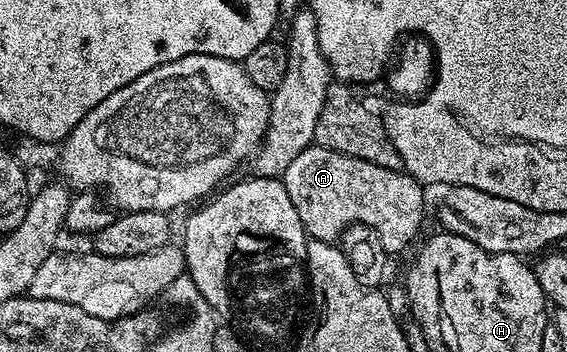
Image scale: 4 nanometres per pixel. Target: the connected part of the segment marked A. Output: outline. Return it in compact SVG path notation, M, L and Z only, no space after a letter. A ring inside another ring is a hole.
M312 145L289 161L281 178L285 193L289 193L289 201L293 201L308 236L320 243L335 243L350 223L364 223L375 230L377 237L381 237L381 245L385 245L388 256L395 257L398 251L405 250L414 241L423 223L424 184L418 183L402 169L385 169L381 165L373 165L373 161L361 161L333 149Z

